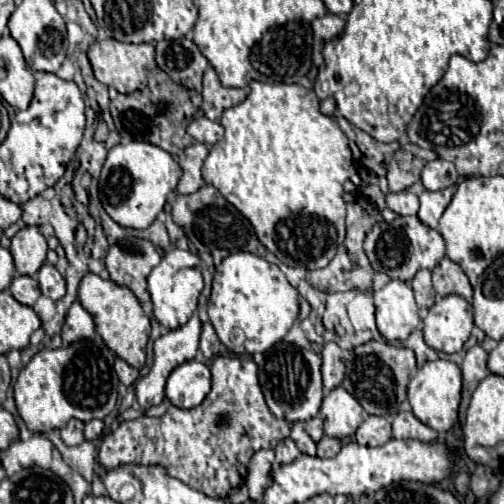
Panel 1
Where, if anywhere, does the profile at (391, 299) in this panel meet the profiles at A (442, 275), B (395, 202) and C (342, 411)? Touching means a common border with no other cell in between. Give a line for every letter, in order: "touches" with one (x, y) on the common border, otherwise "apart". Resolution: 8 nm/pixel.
A: apart
B: apart
C: apart

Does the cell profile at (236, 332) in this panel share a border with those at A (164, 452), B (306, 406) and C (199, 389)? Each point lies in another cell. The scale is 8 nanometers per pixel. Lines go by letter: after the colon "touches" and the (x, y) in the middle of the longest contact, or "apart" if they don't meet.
A: touches (241, 355)
B: touches (271, 347)
C: apart

